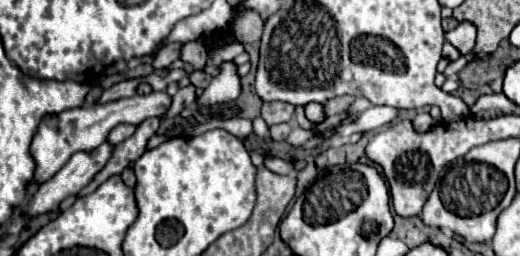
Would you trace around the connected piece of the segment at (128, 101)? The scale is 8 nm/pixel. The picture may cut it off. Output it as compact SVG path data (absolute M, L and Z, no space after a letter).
M165 91L159 93L149 93L149 95L133 95L109 103L93 103L93 105L81 105L75 109L61 111L49 119L43 119L39 123L39 129L33 137L31 143L31 157L35 161L35 173L33 173L33 183L41 185L47 179L51 179L67 161L73 153L91 153L95 151L101 143L107 141L107 135L111 133L113 127L121 123L133 123L139 125L141 121L149 117L161 117L165 109L169 107L171 97Z

